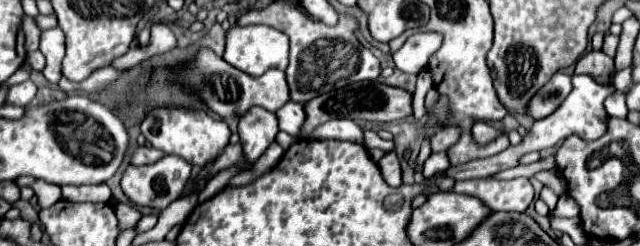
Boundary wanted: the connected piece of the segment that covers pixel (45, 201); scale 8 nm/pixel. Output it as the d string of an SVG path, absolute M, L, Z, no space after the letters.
M22 176L22 180L16 180L16 182L18 182L18 186L30 186L30 188L34 188L34 192L38 196L38 204L42 208L48 208L54 202L62 200L58 184L56 186L54 184L46 184L42 180L38 180L38 178L32 178L32 176Z

